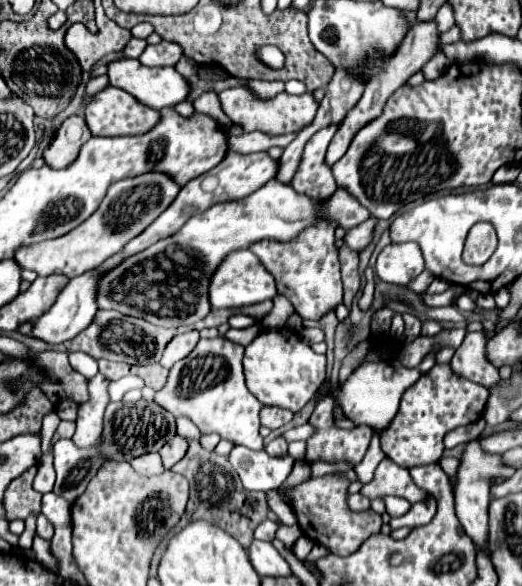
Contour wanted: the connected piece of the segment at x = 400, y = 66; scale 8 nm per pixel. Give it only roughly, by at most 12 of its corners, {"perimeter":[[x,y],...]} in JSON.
{"perimeter":[[435,20],[415,22],[339,124],[325,162],[345,154],[357,128],[439,50]]}

